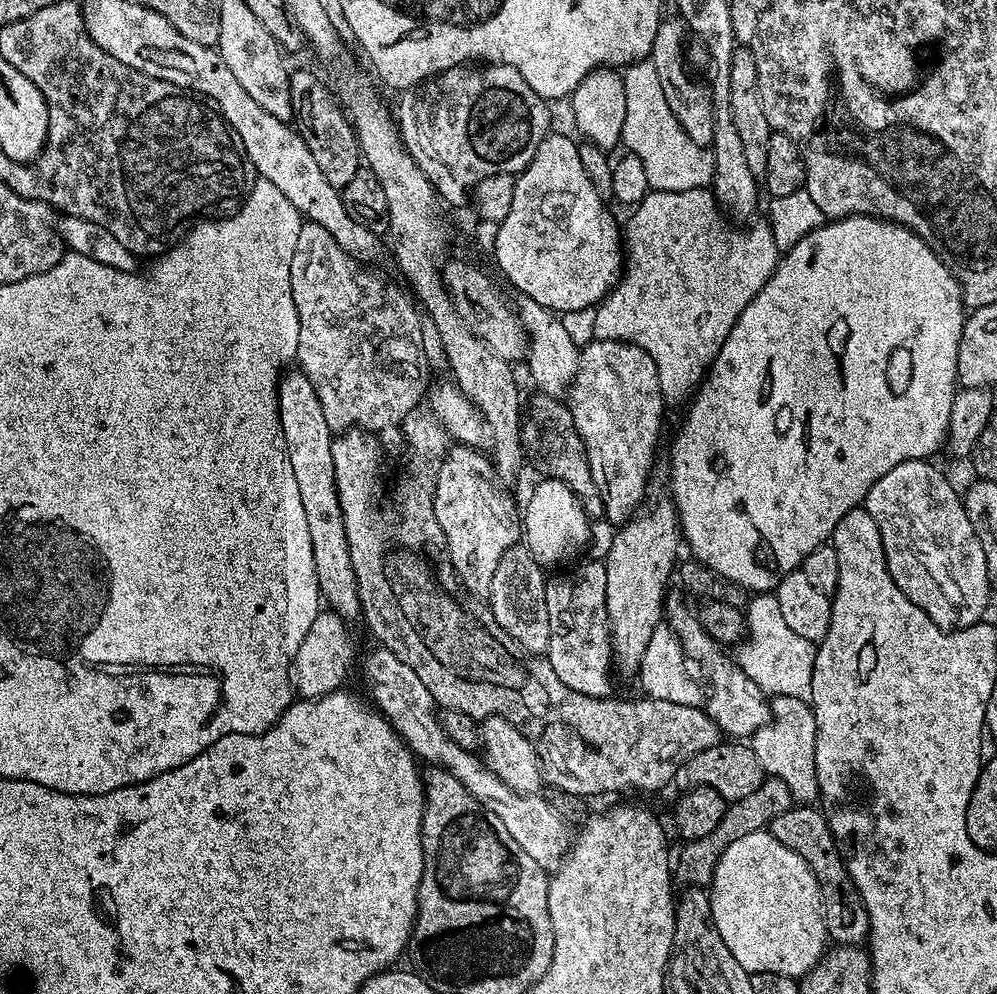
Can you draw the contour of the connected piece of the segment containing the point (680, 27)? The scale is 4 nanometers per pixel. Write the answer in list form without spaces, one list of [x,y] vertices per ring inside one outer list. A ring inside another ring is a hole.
[[[661,19],[657,23],[654,42],[650,46],[650,59],[655,73],[658,74],[658,83],[665,95],[666,106],[670,108],[674,118],[678,118],[678,126],[686,130],[694,143],[708,146],[712,143],[712,97],[709,89],[705,85],[703,88],[698,81],[691,80],[684,69],[684,52],[680,49],[684,36],[686,37],[686,25],[683,20]]]

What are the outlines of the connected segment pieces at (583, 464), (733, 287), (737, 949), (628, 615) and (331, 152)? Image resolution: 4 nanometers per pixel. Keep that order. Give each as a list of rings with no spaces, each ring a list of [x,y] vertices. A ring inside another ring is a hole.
[[[541,392],[535,393],[535,395],[529,404],[527,401],[526,415],[521,419],[520,442],[524,448],[527,463],[529,465],[532,463],[541,472],[539,474],[541,477],[557,480],[566,486],[570,486],[570,490],[574,490],[578,502],[583,506],[584,513],[588,517],[603,517],[602,498],[598,494],[598,486],[594,486],[594,478],[590,474],[590,462],[586,458],[586,446],[574,426],[573,416],[569,412],[567,403],[564,403],[559,397],[552,397]]]
[[[695,188],[694,190],[674,190],[673,192],[649,191],[648,194],[641,198],[640,203],[631,209],[632,217],[625,223],[622,228],[622,244],[626,249],[626,259],[624,270],[620,280],[612,287],[605,300],[595,305],[596,313],[594,314],[594,334],[597,340],[623,340],[625,344],[637,344],[650,358],[654,358],[654,366],[658,370],[658,378],[662,386],[662,394],[665,401],[672,400],[687,401],[700,387],[700,381],[708,373],[708,368],[714,362],[718,350],[722,350],[722,342],[726,342],[726,334],[738,322],[742,310],[750,306],[750,302],[766,286],[766,282],[774,274],[776,265],[780,263],[782,250],[774,242],[774,234],[767,223],[761,222],[757,228],[748,228],[745,232],[739,232],[726,219],[725,213],[719,204],[716,203],[715,196],[712,195],[708,188]]]
[[[765,830],[730,842],[716,863],[710,885],[712,917],[726,950],[749,974],[773,972],[799,978],[826,951],[828,932],[820,912],[820,887],[806,862]]]
[[[653,487],[635,516],[615,529],[616,537],[608,544],[608,557],[602,563],[606,570],[606,614],[608,615],[608,639],[610,641],[610,660],[624,676],[635,677],[641,671],[646,646],[656,628],[664,620],[664,597],[673,579],[678,564],[676,551],[682,548],[682,529],[680,517],[676,515],[676,505],[667,491]]]
[[[300,68],[289,75],[290,98],[292,99],[292,114],[294,127],[300,133],[306,146],[310,146],[310,154],[314,154],[314,162],[318,162],[318,170],[326,174],[326,182],[330,186],[343,190],[346,182],[352,181],[354,174],[362,167],[360,147],[356,141],[356,132],[352,121],[343,111],[332,105],[324,84],[308,68]]]

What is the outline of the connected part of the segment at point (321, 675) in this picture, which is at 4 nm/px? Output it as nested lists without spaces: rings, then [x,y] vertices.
[[[331,610],[320,611],[314,622],[310,622],[310,630],[306,630],[306,638],[302,638],[302,646],[298,646],[298,654],[293,658],[290,669],[297,697],[316,700],[345,687],[344,679],[352,664],[352,636],[344,624],[347,624],[345,617]]]

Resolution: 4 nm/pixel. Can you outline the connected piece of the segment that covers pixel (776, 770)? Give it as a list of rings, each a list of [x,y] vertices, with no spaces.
[[[789,696],[771,697],[772,716],[766,726],[762,726],[752,737],[750,746],[754,750],[754,758],[758,758],[758,766],[762,766],[765,777],[773,776],[786,784],[793,801],[808,806],[820,795],[818,778],[816,777],[816,719],[812,713],[812,705],[808,700],[799,700]]]

